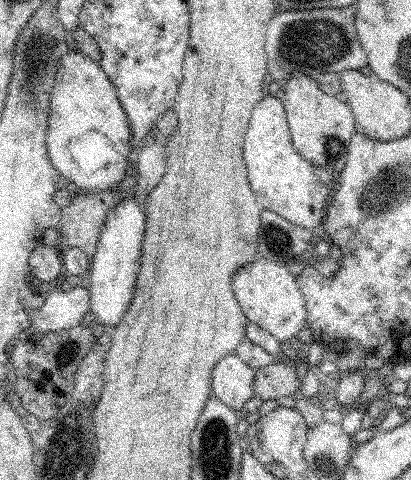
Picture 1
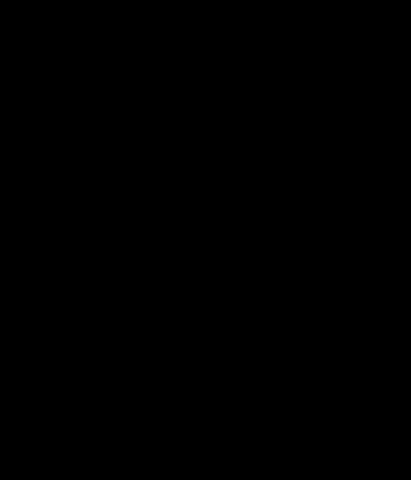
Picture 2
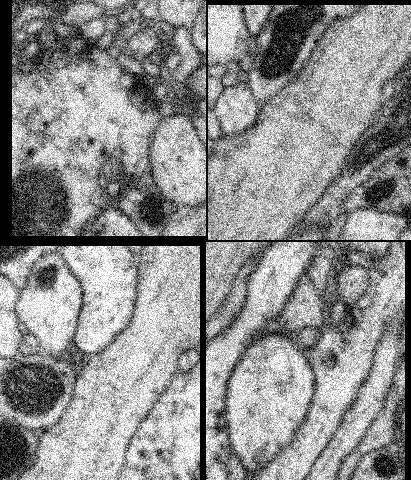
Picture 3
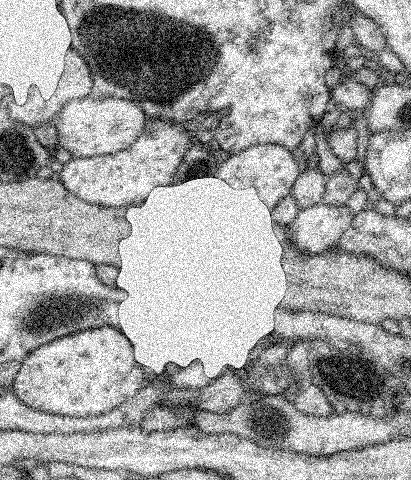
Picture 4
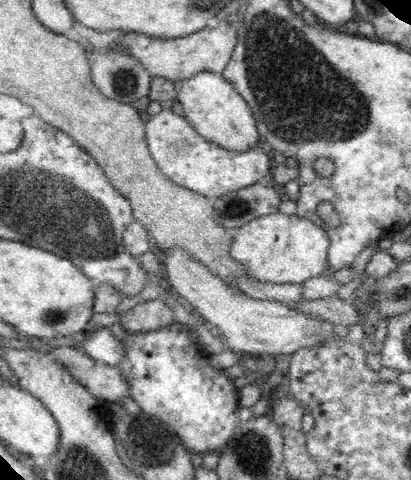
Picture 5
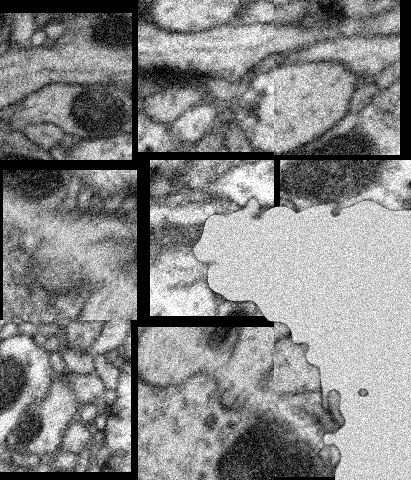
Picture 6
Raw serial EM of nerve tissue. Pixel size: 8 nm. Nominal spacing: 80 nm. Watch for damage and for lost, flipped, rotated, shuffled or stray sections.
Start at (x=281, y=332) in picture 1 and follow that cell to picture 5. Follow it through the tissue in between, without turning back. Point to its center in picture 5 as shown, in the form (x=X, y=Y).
(x=277, y=248)

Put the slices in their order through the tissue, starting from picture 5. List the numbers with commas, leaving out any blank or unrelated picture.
5, 6, 4, 3, 1

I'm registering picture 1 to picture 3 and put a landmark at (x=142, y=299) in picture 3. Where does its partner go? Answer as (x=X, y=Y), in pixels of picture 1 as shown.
(x=238, y=169)

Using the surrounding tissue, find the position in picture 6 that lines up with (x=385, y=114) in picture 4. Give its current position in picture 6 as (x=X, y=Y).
(x=47, y=427)

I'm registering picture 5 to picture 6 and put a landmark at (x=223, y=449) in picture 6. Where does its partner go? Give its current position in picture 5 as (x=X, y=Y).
(x=333, y=144)

